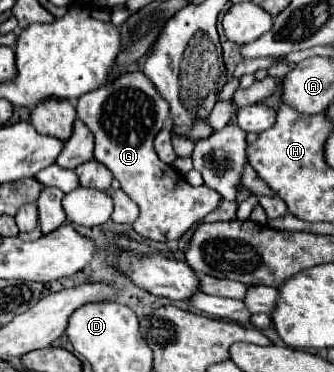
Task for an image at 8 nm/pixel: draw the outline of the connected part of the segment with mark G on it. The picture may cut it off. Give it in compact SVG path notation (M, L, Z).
M142 71L122 75L120 79L116 79L116 83L112 83L112 87L88 91L78 99L78 119L94 133L94 159L104 163L112 171L112 175L120 181L122 191L128 193L130 199L136 201L136 205L140 207L140 217L132 227L136 229L138 235L162 243L180 239L194 223L202 221L210 211L214 211L218 201L222 199L220 195L216 195L216 191L212 191L206 185L192 187L184 177L180 177L180 173L172 165L160 161L154 149L154 137L164 127L166 117L168 117L168 103L160 99L156 87L152 87L152 81L144 77Z

